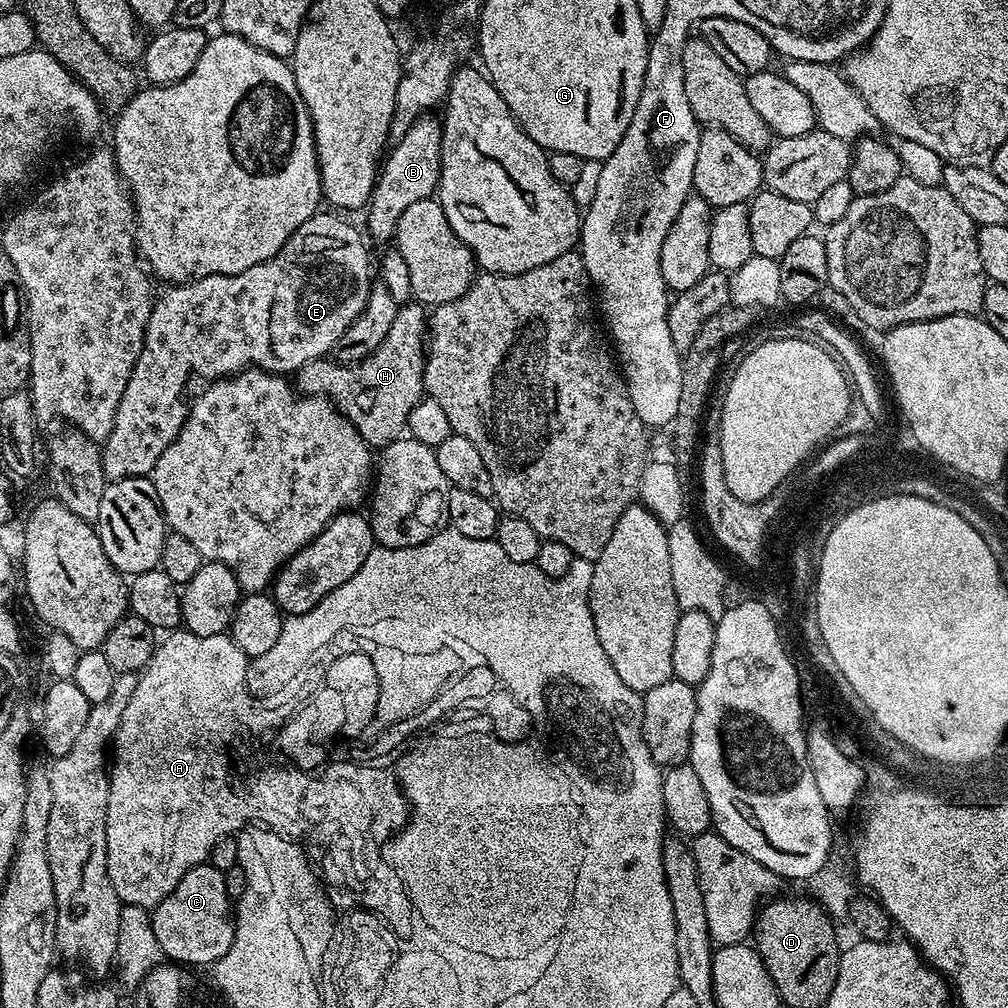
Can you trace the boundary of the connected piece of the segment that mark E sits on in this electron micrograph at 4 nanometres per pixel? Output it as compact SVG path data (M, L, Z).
M317 210L310 219L306 222L302 222L302 226L298 226L298 230L294 230L294 234L284 243L278 250L278 254L274 254L270 258L266 258L266 262L258 262L258 266L250 266L250 270L242 270L238 274L214 274L213 276L207 276L201 280L192 280L189 284L177 284L175 286L169 287L167 290L169 292L159 293L158 299L153 303L152 313L150 314L150 322L146 322L146 334L144 335L144 341L142 342L142 354L138 354L138 362L134 366L134 374L130 374L130 382L126 382L126 391L122 394L122 402L118 402L118 414L114 416L114 426L110 430L107 440L103 441L102 444L102 466L104 467L105 477L109 481L113 480L124 480L128 476L142 476L147 477L154 470L154 466L158 462L158 458L162 458L162 450L166 450L166 446L170 446L170 442L174 442L174 438L178 438L178 434L182 430L184 425L184 419L188 416L188 410L190 407L189 401L186 399L184 401L184 391L188 388L188 379L191 378L192 372L197 372L200 376L208 376L207 378L223 378L226 376L235 376L237 372L243 372L246 368L263 368L265 372L274 372L277 374L295 374L299 368L306 366L306 362L311 360L319 360L321 358L327 357L329 353L333 351L336 347L336 343L342 338L342 334L346 334L346 330L350 330L350 326L353 322L357 320L362 314L362 310L366 306L368 301L368 289L372 287L374 283L374 276L368 273L368 248L364 245L365 237L362 235L360 237L360 232L352 224L347 224L343 220L343 215L333 214L331 211L324 212L325 210Z

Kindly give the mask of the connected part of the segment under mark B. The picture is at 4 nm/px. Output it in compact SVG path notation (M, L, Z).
M432 114L417 118L404 137L387 153L376 177L376 188L366 205L368 232L376 240L391 241L396 235L398 218L413 202L429 199L440 187L440 143L444 133L441 121Z

